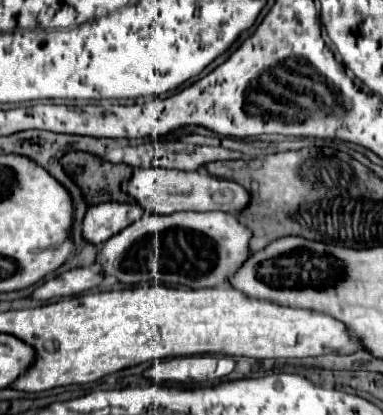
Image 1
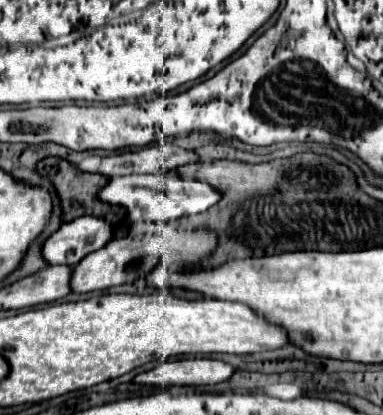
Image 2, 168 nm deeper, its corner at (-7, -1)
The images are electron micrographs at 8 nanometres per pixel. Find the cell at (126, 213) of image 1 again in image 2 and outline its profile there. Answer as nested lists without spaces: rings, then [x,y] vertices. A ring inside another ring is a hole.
[[[82,216],[72,222],[62,224],[58,232],[54,232],[42,248],[44,258],[50,264],[76,264],[86,254],[100,250],[108,240],[112,240],[114,230],[104,218]]]

